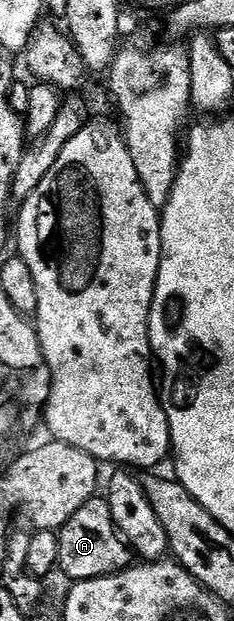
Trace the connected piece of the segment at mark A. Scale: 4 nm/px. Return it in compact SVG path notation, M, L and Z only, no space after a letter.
M96 495L69 519L58 530L59 534L59 568L60 574L68 577L68 582L74 583L85 579L101 579L105 575L120 573L130 569L133 564L133 550L127 544L126 537L119 532L113 519L113 511L102 496Z

